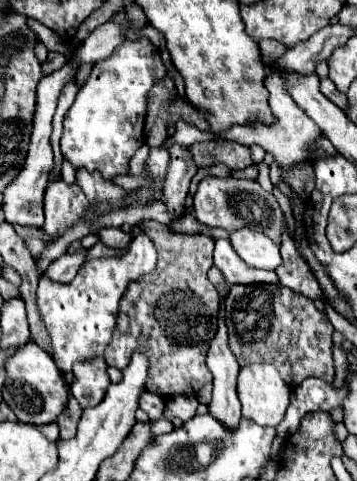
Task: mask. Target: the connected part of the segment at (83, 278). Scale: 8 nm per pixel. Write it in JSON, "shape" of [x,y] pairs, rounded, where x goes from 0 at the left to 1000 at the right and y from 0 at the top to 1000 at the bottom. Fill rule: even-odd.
{"shape":[[[389,486],[367,511],[356,532],[339,541],[311,541],[311,536],[272,536],[272,541],[244,541],[216,574],[188,586],[154,586],[137,574],[109,578],[109,599],[104,599],[104,632],[120,657],[120,669],[137,686],[143,711],[148,711],[148,744],[165,769],[199,773],[204,757],[216,748],[249,748],[261,740],[289,740],[317,686],[322,686],[322,665],[328,665],[328,640],[333,624],[356,599],[356,590],[373,578],[389,578],[395,570],[417,570],[434,561],[440,549],[440,524],[429,503],[417,499],[412,486]]]}

